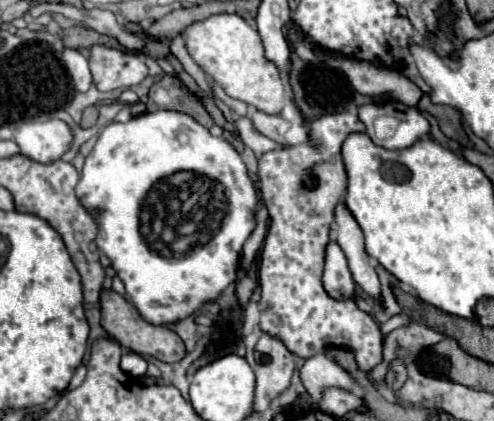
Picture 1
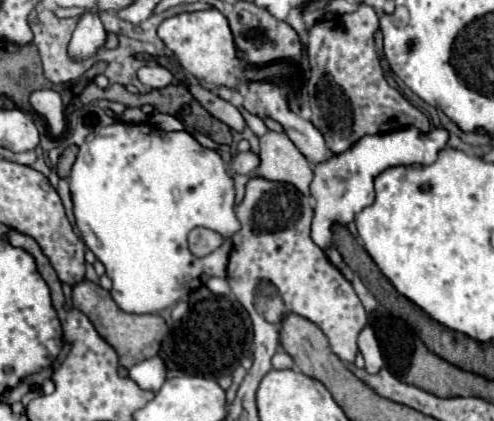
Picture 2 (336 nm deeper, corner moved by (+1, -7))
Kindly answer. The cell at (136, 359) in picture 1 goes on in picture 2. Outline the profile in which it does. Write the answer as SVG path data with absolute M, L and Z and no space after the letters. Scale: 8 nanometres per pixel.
M160 356L144 360L134 364L128 370L128 376L142 388L142 390L150 390L150 392L158 392L158 388L164 384L166 380L166 366L162 362Z

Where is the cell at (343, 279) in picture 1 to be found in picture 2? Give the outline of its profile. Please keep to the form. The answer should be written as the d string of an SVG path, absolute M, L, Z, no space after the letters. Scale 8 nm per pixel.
M402 128L398 132L364 136L354 144L354 148L334 156L326 164L314 168L314 180L310 192L316 198L314 222L312 222L312 240L320 248L332 246L332 224L348 224L354 220L354 210L362 210L374 202L374 178L392 166L410 166L410 164L432 164L438 152L446 146L450 134L444 128L430 130L428 134L418 132L418 128Z

